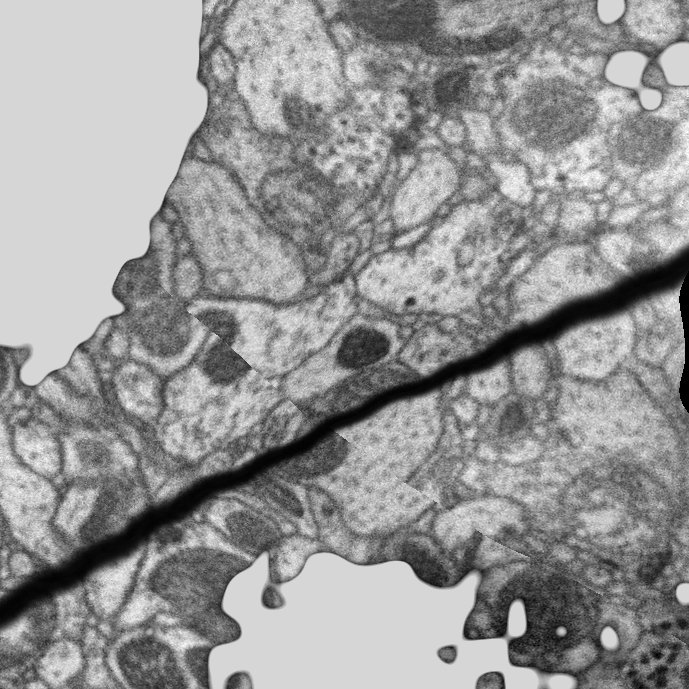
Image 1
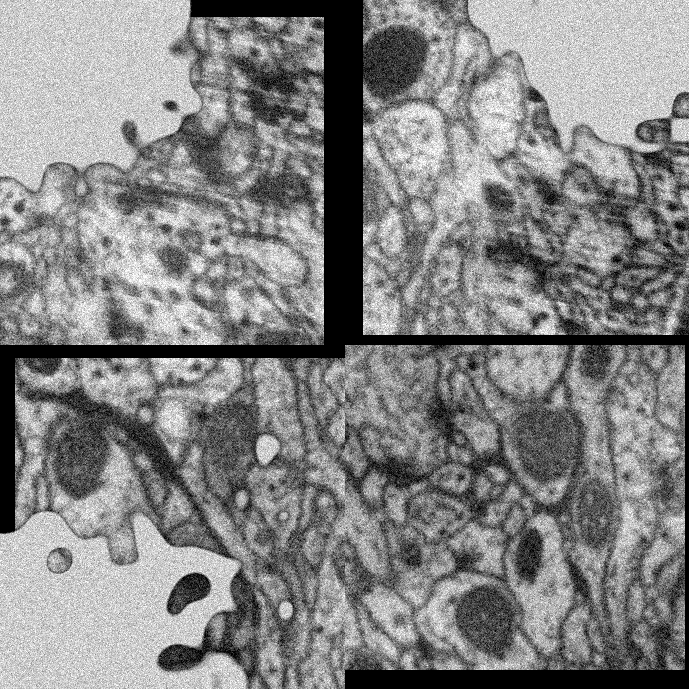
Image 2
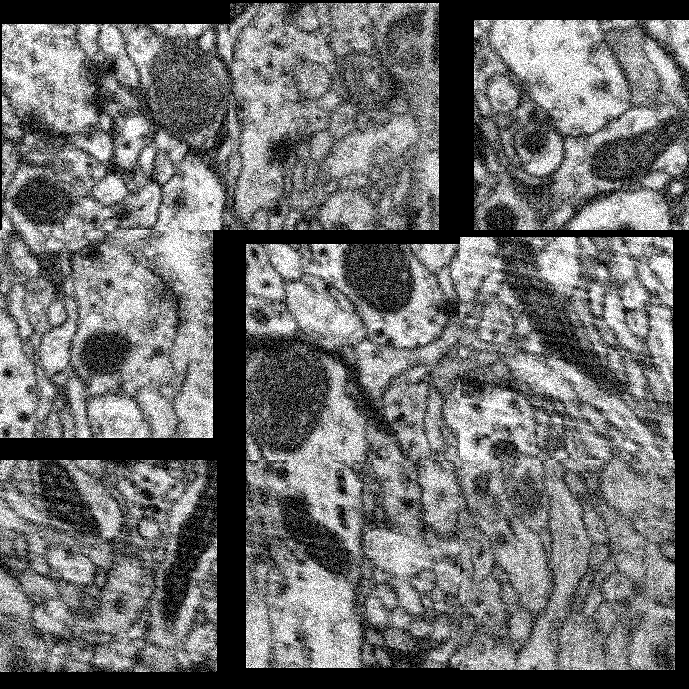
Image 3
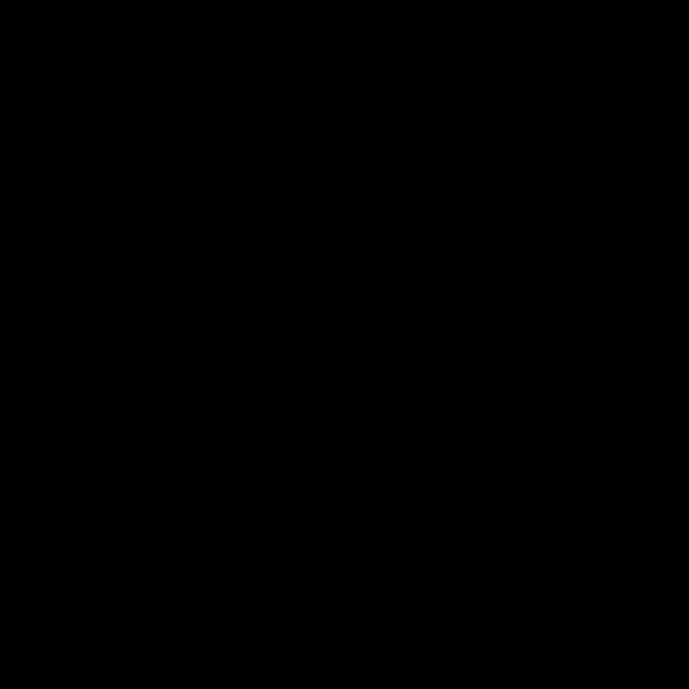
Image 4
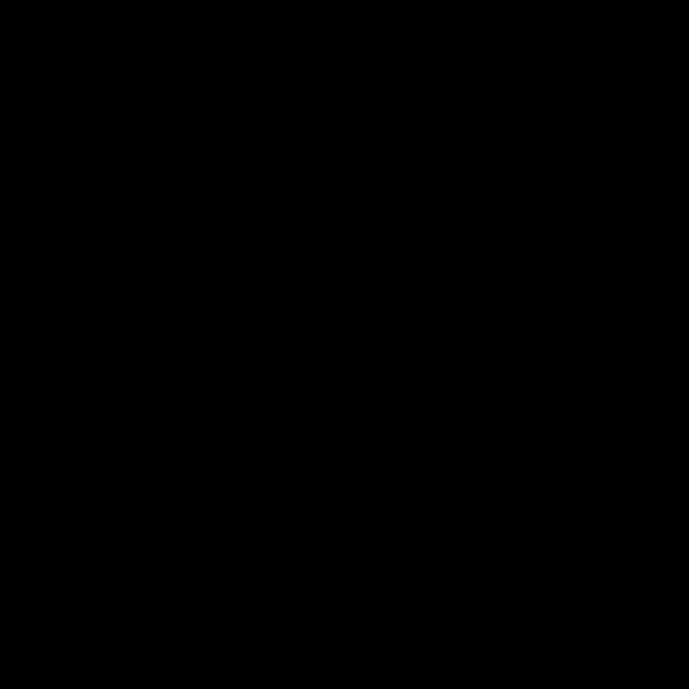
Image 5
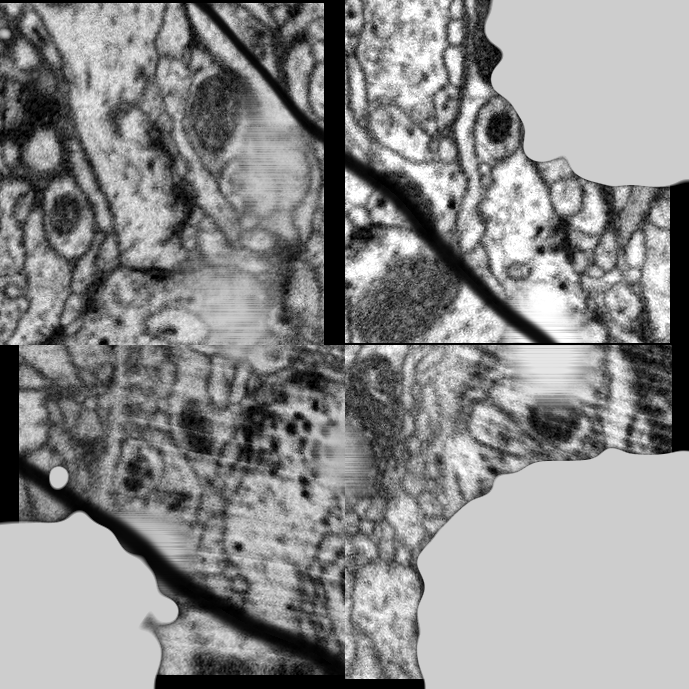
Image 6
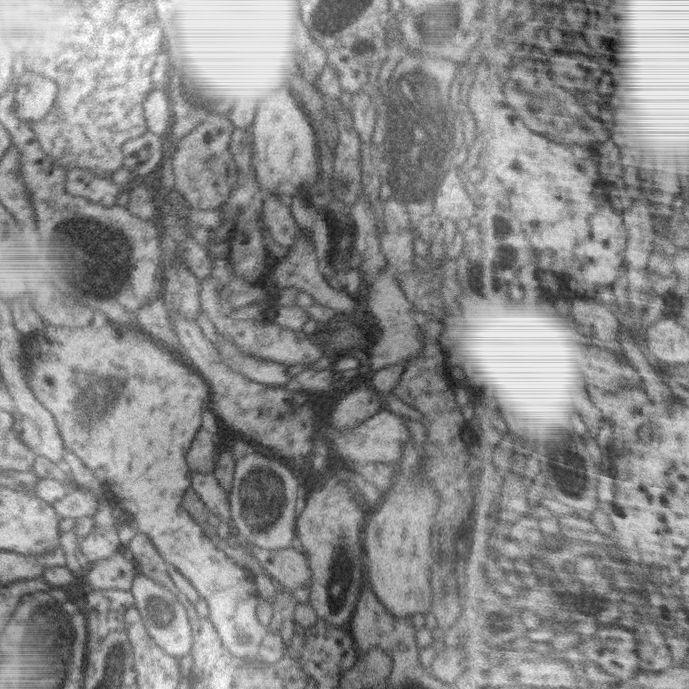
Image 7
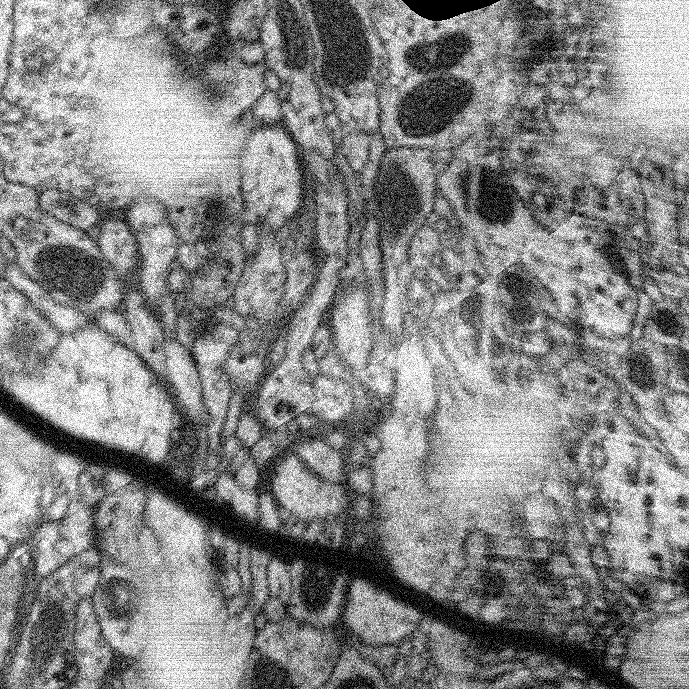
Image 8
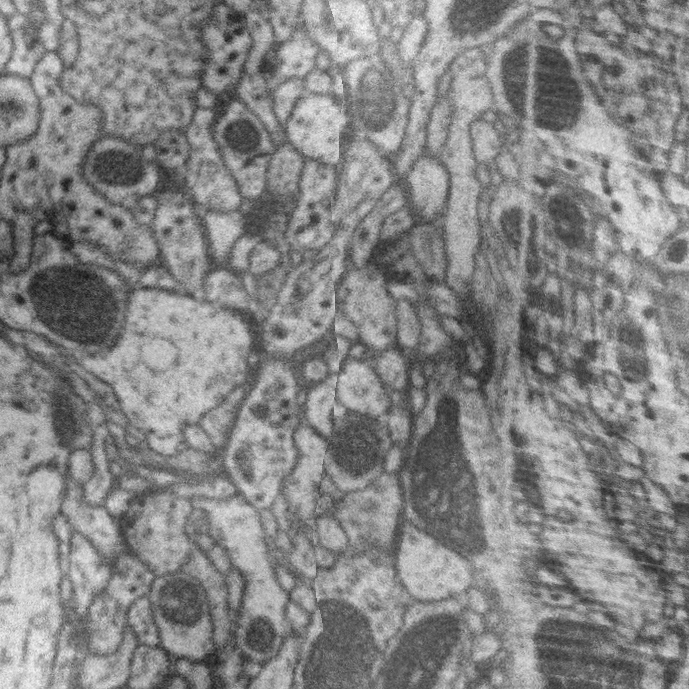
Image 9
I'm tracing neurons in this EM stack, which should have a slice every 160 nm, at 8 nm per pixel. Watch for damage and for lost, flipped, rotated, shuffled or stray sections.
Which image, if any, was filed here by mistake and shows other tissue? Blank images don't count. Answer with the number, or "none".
1

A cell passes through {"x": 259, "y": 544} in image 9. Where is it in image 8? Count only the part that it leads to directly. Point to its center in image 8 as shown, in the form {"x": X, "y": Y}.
{"x": 100, "y": 423}

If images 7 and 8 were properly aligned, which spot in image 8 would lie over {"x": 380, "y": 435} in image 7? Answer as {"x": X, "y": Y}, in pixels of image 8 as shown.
{"x": 338, "y": 518}

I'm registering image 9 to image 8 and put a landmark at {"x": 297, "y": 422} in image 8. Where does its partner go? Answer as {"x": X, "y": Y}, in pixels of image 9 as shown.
{"x": 354, "y": 342}

